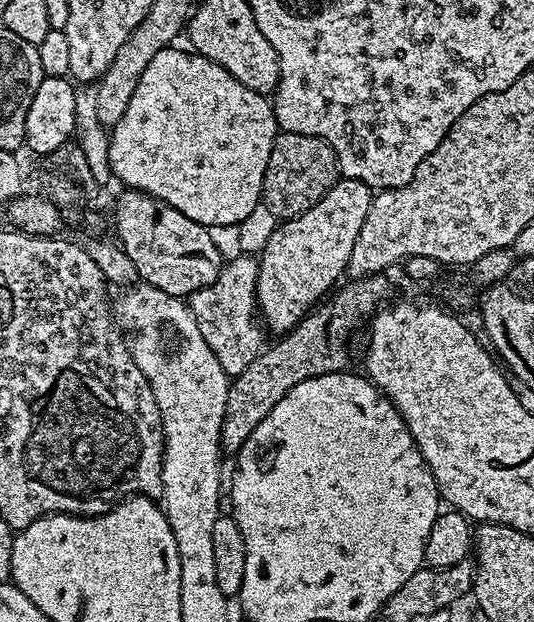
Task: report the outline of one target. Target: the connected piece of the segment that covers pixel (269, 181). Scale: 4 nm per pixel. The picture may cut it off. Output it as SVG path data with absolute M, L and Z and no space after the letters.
M278 133L263 176L261 202L278 220L294 218L311 208L331 189L339 177L337 157L329 142L315 136Z

